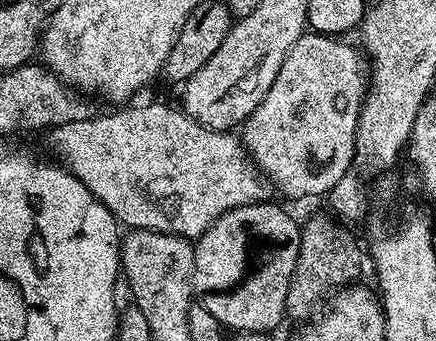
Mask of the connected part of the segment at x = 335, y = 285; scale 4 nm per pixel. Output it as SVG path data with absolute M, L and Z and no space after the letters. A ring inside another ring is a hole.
M327 214L316 215L300 229L300 252L294 265L290 289L286 297L286 315L289 320L311 316L316 302L329 293L351 284L360 271L360 255L356 252L356 243L344 231L339 231ZM328 291L328 292L327 292ZM309 314L309 315L308 315ZM303 315L308 315L304 316Z

